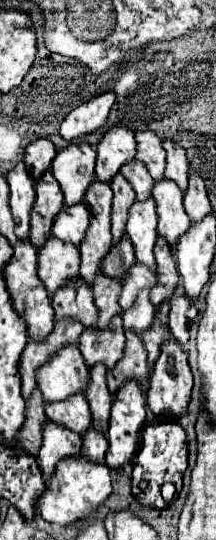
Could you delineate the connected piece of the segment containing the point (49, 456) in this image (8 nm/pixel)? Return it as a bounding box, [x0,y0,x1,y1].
[37,422,83,478]

